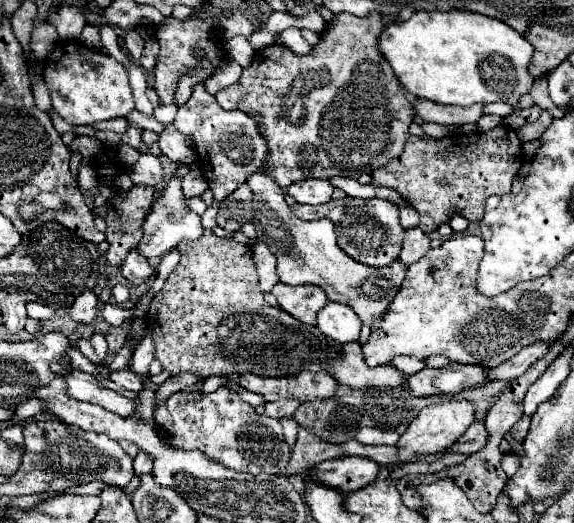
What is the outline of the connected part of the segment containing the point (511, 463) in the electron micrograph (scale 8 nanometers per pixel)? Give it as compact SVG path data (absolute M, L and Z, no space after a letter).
M509 452L509 454L503 454L501 466L503 466L503 470L505 470L505 474L507 474L509 478L513 476L513 472L517 472L519 464L521 464L521 460L519 460L519 456L517 456L517 454L513 454L513 452Z

